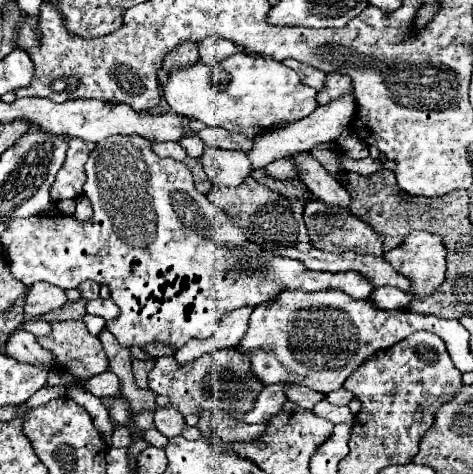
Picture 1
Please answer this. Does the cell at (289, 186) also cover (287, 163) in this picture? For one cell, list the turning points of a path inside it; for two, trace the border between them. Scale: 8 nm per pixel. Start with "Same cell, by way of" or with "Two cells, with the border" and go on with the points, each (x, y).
Two cells, with the border (264, 169), (268, 176), (272, 176), (272, 178), (282, 182), (299, 179)

